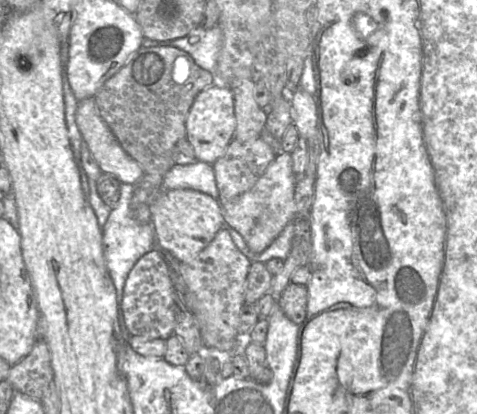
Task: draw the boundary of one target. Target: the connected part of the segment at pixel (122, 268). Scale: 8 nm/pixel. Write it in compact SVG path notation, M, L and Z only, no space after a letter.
M89 180L89 202L95 212L98 223L102 228L103 249L109 275L116 288L117 303L120 305L123 289L127 276L135 263L146 253L156 248L154 229L151 223L138 224L130 216L130 201L134 186L131 184L120 184L120 196L115 208L110 209L100 198L96 182Z

